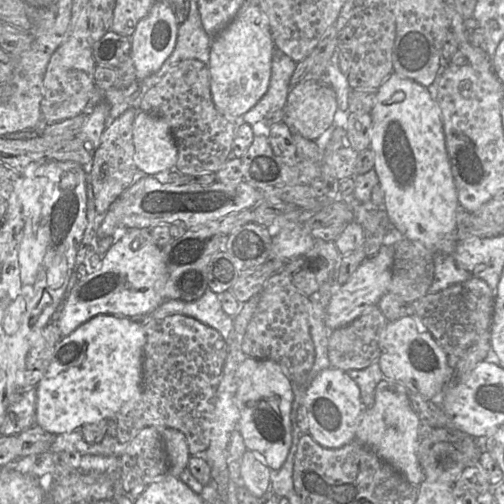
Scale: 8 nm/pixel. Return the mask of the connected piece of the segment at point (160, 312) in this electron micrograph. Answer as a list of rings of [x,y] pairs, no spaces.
[[[207,289],[197,300],[165,300],[151,314],[152,318],[164,318],[172,315],[192,317],[218,331],[227,341],[233,329],[232,317],[224,312],[221,302],[213,291]]]

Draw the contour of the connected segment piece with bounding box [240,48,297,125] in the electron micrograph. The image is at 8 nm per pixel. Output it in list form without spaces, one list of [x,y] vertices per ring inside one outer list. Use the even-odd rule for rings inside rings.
[[[274,48],[268,90],[260,101],[240,118],[240,122],[255,125],[262,123],[268,114],[284,110],[291,88],[290,80],[296,64],[288,56]]]

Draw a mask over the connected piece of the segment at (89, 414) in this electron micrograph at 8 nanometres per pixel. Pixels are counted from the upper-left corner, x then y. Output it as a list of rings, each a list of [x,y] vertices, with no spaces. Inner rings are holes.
[[[99,314],[78,326],[55,346],[48,369],[36,386],[36,426],[53,434],[71,433],[83,425],[114,419],[120,409],[138,397],[142,388],[146,334],[141,319]]]

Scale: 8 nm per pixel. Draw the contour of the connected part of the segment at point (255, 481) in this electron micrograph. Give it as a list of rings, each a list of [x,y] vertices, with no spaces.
[[[246,450],[242,456],[240,463],[240,476],[244,486],[249,492],[256,496],[261,497],[268,490],[270,479],[270,467],[267,463],[263,464],[258,460],[251,451]]]

